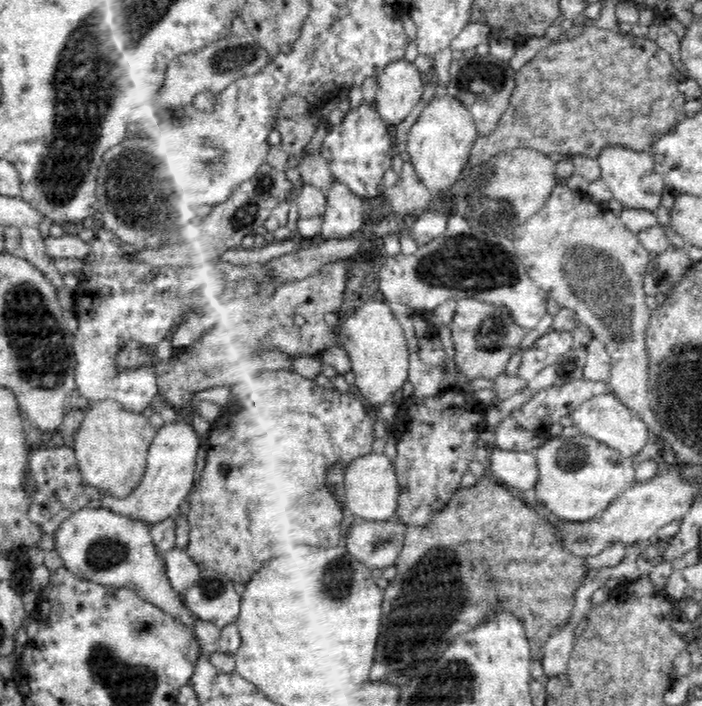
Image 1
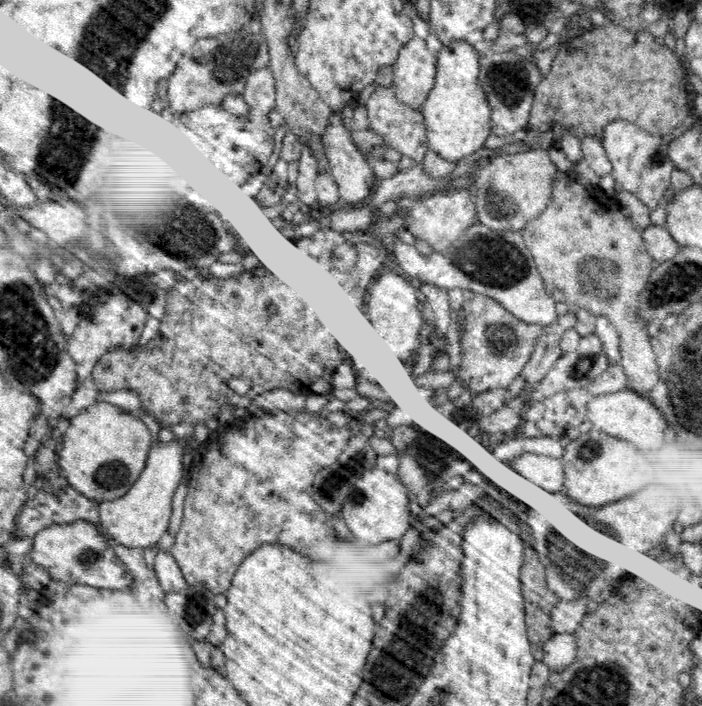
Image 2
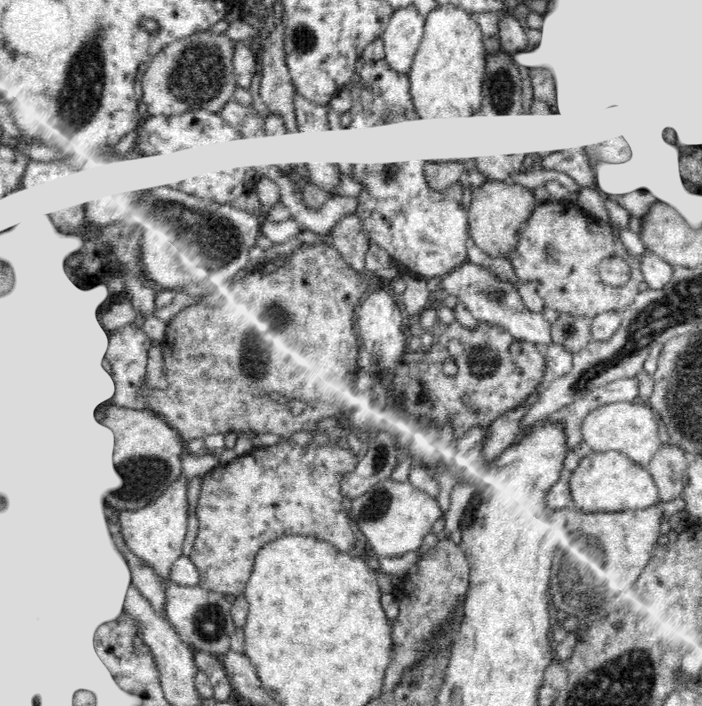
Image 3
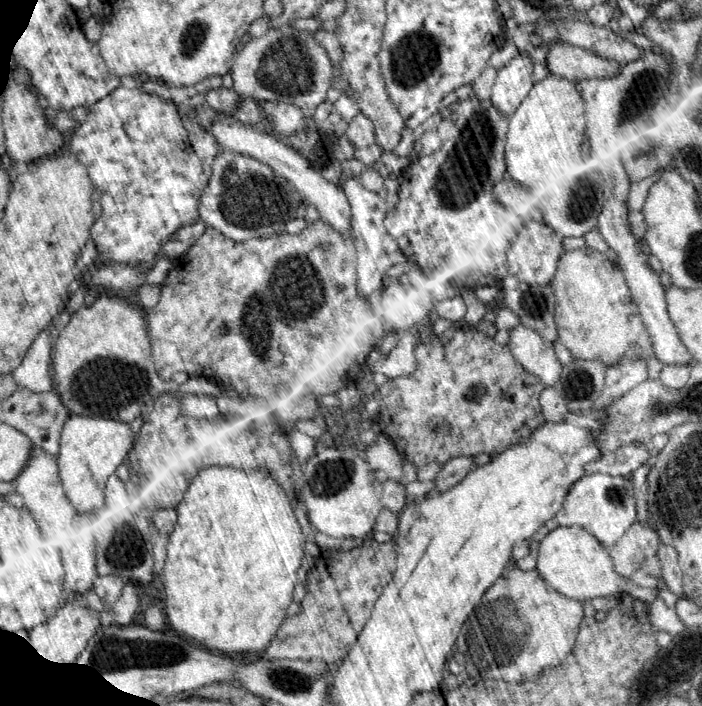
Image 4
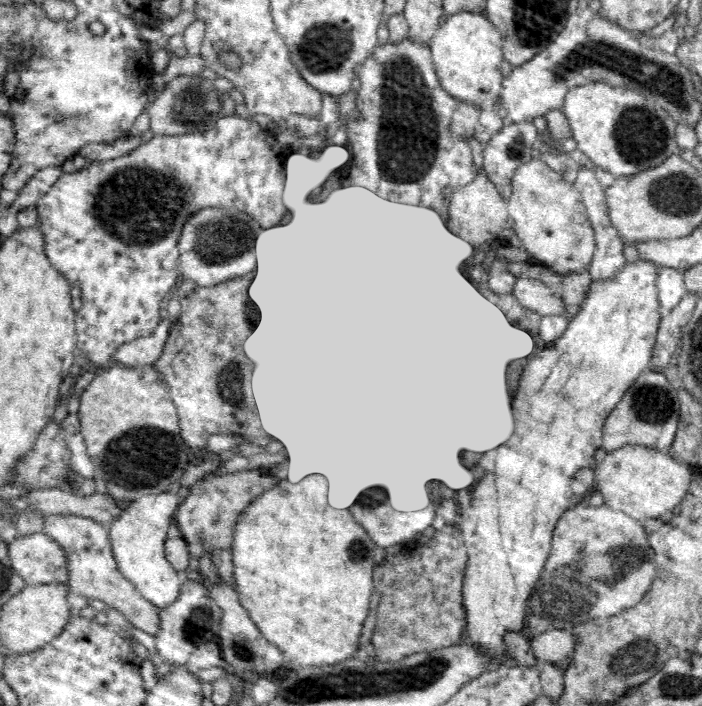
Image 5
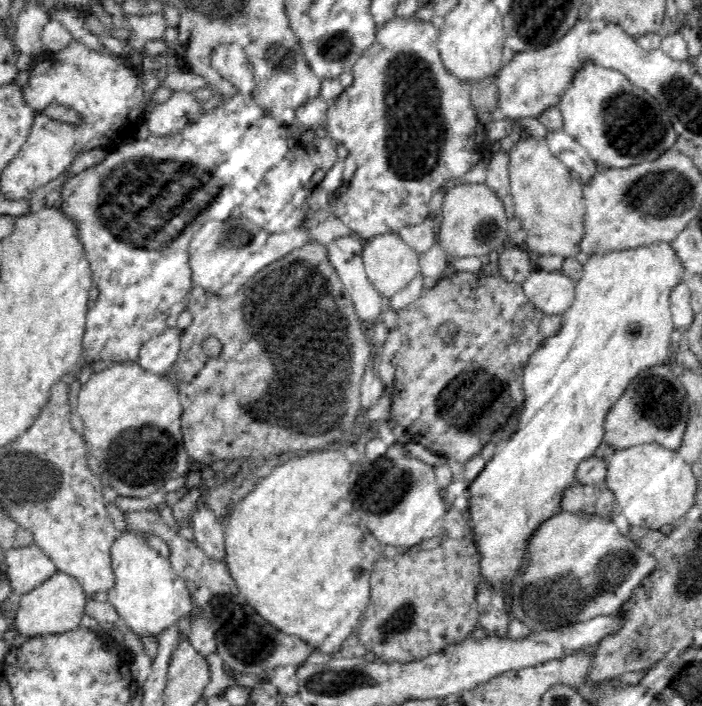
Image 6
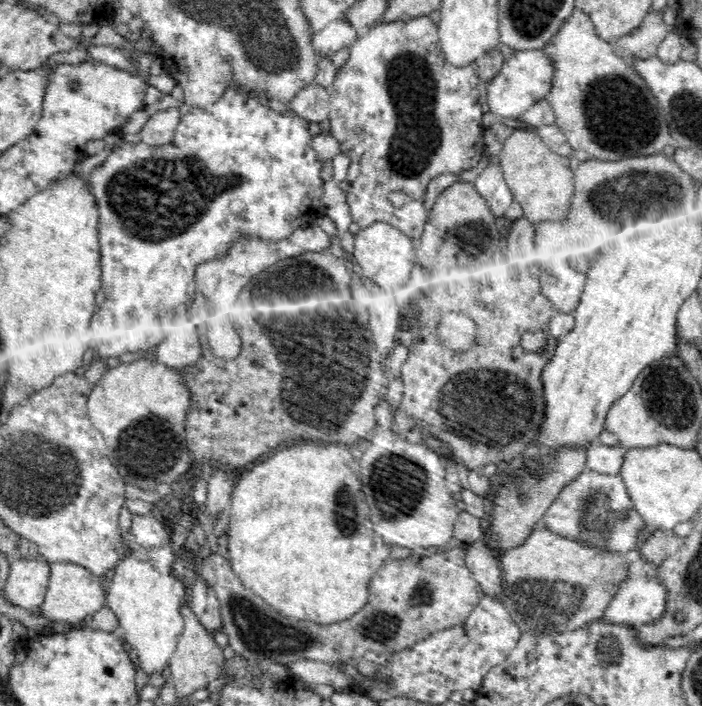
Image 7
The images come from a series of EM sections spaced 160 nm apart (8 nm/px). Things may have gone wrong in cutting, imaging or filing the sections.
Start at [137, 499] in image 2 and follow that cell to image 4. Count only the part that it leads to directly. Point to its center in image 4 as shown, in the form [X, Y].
[91, 450]

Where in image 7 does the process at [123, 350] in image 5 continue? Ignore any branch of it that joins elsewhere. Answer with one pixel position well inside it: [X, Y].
[181, 349]

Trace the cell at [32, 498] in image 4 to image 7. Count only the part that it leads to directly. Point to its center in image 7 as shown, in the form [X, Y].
[49, 474]

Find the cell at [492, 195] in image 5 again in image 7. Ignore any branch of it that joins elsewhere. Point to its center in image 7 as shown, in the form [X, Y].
[462, 227]

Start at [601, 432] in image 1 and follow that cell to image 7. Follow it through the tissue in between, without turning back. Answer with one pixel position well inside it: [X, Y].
[666, 406]

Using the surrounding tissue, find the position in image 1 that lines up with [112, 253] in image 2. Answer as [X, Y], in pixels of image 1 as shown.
[122, 252]

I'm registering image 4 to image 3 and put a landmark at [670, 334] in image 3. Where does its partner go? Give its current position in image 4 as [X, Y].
[669, 426]

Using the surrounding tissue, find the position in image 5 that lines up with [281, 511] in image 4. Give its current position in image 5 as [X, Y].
[334, 531]

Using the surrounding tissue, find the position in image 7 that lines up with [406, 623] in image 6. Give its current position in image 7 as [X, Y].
[412, 622]

